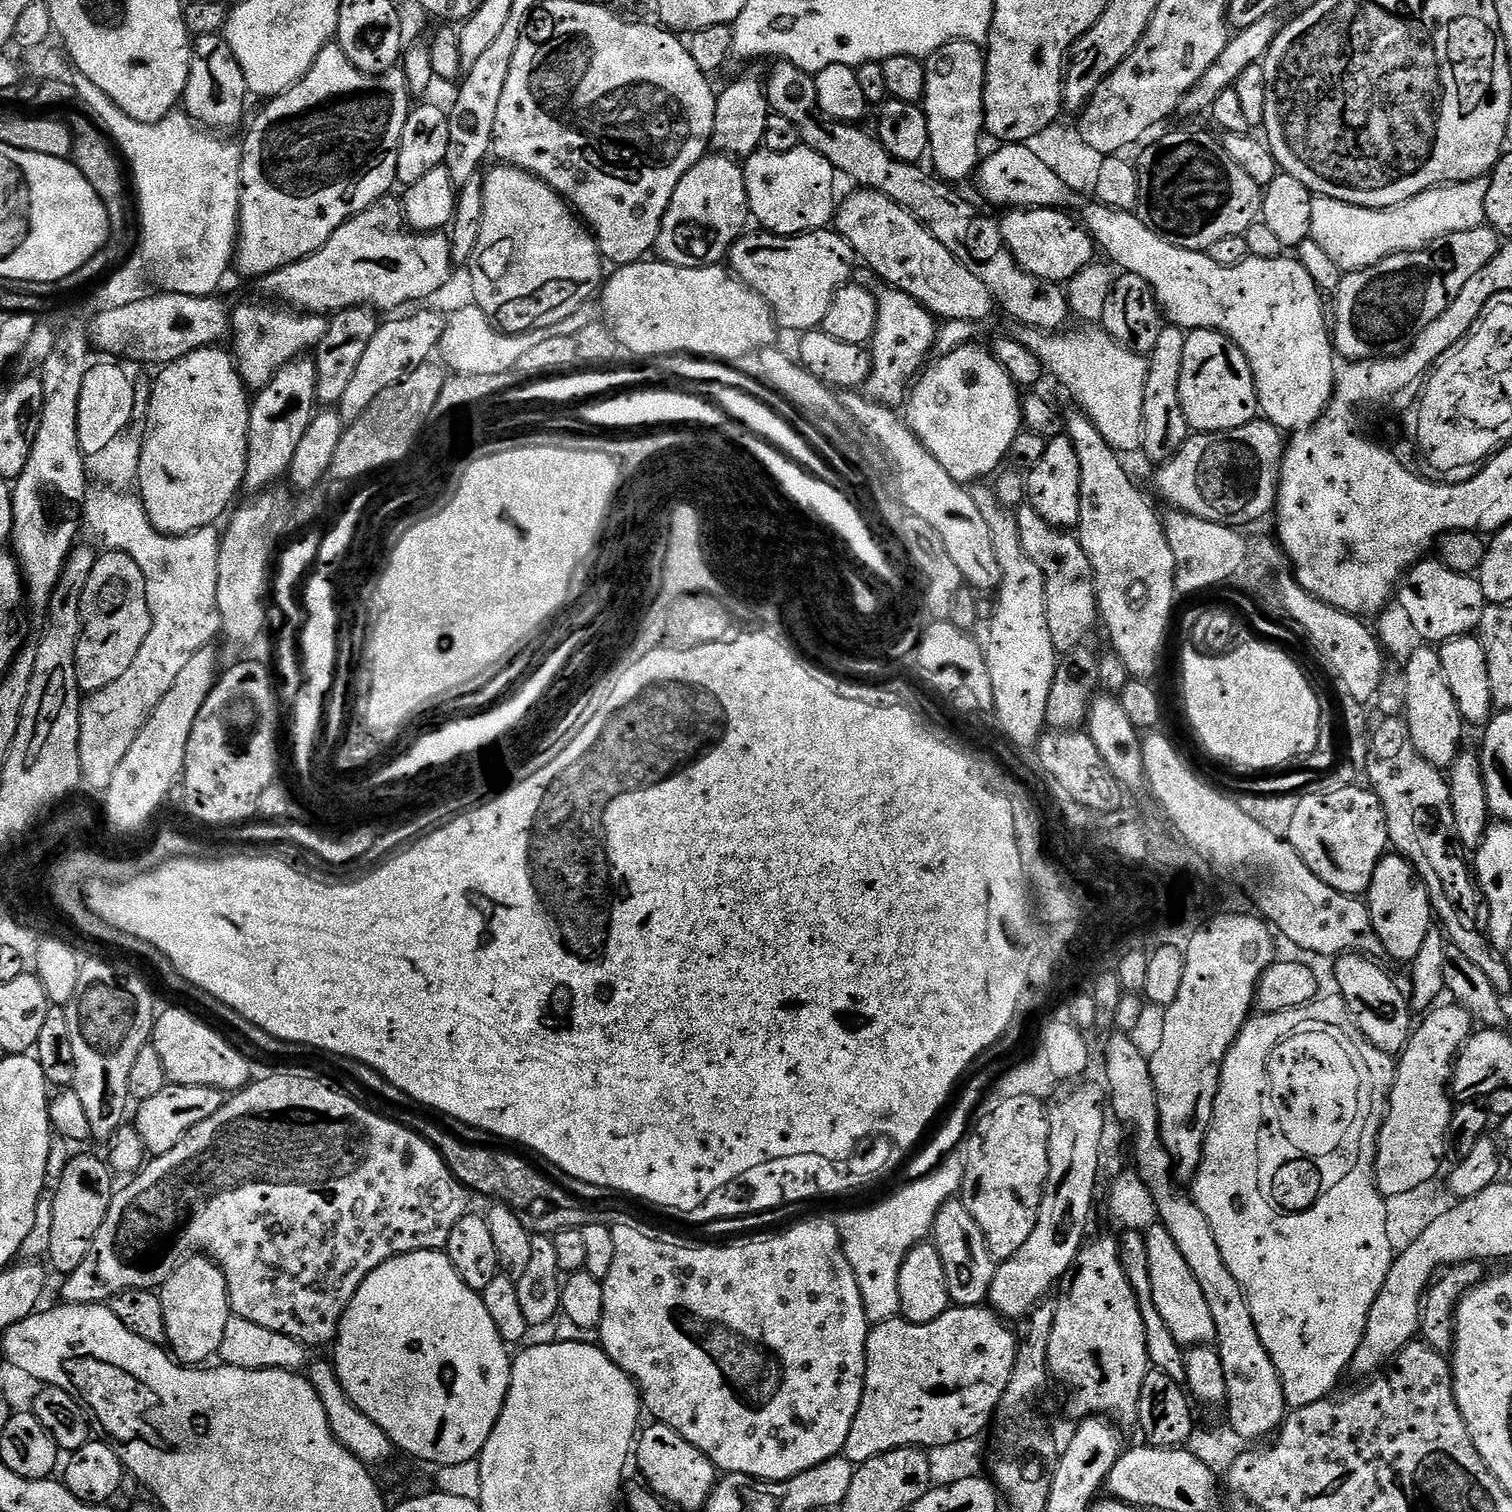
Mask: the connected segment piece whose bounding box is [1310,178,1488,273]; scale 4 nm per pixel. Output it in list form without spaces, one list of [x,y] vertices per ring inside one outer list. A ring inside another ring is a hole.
[[[1487,179],[1467,180],[1457,184],[1442,184],[1439,188],[1427,188],[1422,194],[1389,208],[1363,208],[1350,202],[1338,202],[1338,198],[1313,195],[1310,206],[1310,239],[1317,243],[1337,264],[1341,273],[1357,272],[1374,266],[1388,256],[1403,252],[1417,252],[1446,234],[1458,234],[1462,230],[1474,230],[1485,223]]]

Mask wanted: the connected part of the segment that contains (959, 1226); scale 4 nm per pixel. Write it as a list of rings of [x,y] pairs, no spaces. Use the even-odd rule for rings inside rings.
[[[959,1198],[945,1199],[936,1212],[930,1233],[931,1243],[936,1245],[938,1258],[942,1258],[942,1270],[946,1272],[946,1286],[952,1299],[952,1304],[961,1308],[974,1308],[985,1303],[988,1297],[990,1282],[994,1280],[997,1261],[992,1259],[990,1250],[978,1222],[970,1218],[970,1210],[966,1210],[964,1201]]]

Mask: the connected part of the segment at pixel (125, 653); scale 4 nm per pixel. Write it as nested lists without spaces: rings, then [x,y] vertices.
[[[105,551],[97,555],[96,565],[90,574],[90,582],[86,582],[86,590],[80,603],[80,641],[76,647],[76,683],[81,693],[91,694],[102,690],[102,686],[110,686],[110,682],[122,678],[126,669],[134,663],[138,650],[142,650],[142,642],[146,642],[146,634],[150,634],[152,619],[150,606],[146,602],[146,578],[142,578],[142,570],[138,570],[138,562],[125,552]]]

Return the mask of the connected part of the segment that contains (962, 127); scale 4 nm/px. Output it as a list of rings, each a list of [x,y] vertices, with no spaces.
[[[952,40],[950,43],[943,44],[938,50],[934,51],[924,60],[924,98],[922,107],[924,114],[927,118],[928,130],[928,146],[929,146],[929,159],[932,160],[934,168],[937,172],[937,177],[948,184],[955,184],[966,179],[971,173],[972,175],[977,171],[980,161],[980,153],[978,154],[978,138],[983,135],[984,126],[984,88],[985,88],[985,64],[984,64],[983,49],[968,40]]]

